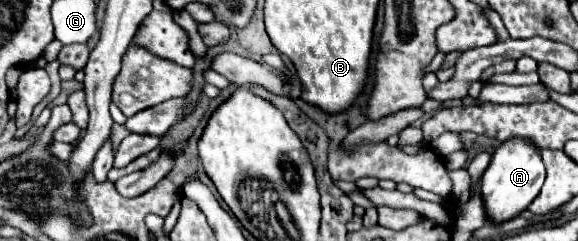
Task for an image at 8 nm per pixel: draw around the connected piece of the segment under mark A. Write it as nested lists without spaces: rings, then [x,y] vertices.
[[[514,136],[514,140],[502,142],[500,148],[492,154],[492,162],[482,176],[482,198],[488,218],[496,224],[516,218],[538,196],[544,184],[544,176],[546,168],[536,144],[530,144],[530,140],[522,140],[522,136]]]

